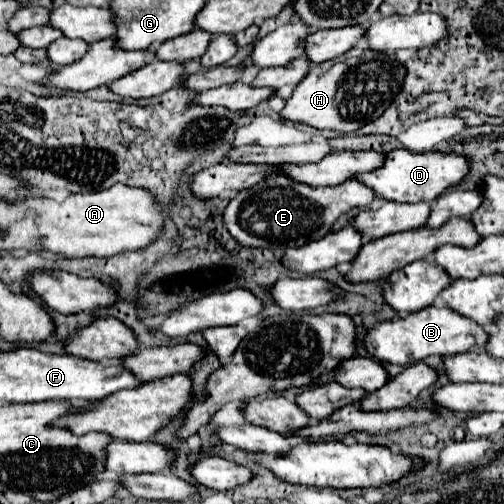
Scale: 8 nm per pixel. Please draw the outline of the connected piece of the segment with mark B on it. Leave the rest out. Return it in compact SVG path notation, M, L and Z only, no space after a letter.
M427 306L427 308L411 312L407 316L399 316L395 320L385 320L385 322L375 324L373 328L367 330L363 344L365 344L365 350L373 358L377 358L381 362L407 366L407 364L419 362L431 354L447 356L447 354L455 354L455 350L465 352L471 344L483 346L485 330L481 326L477 326L475 322L451 312L445 306Z

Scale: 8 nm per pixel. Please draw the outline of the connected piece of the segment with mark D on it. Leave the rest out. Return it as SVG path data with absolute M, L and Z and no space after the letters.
M407 148L391 150L385 154L385 162L381 168L375 168L365 174L355 174L353 178L367 188L373 190L375 198L391 200L391 202L433 202L439 194L443 194L451 184L459 182L467 174L467 160L459 154L449 156L433 156L431 152L415 154Z

